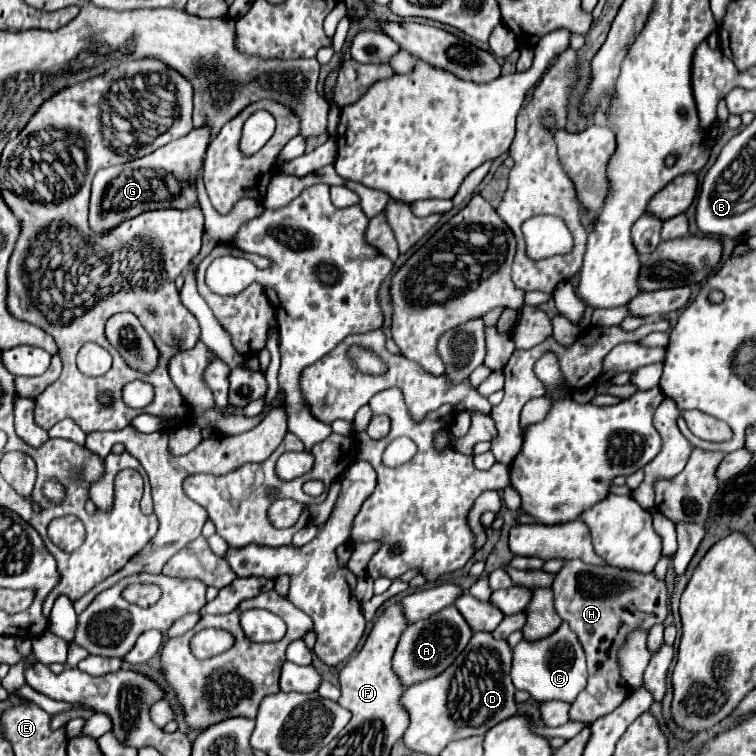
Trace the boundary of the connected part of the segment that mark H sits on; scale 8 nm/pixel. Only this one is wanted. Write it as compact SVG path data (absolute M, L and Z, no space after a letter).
M568 560L566 566L556 574L554 584L552 584L552 592L554 592L554 608L556 614L570 626L570 630L578 636L584 654L586 654L586 662L588 662L588 686L578 694L576 702L572 702L570 720L582 720L582 722L594 722L594 716L602 716L608 714L612 710L616 710L626 698L628 692L632 692L630 684L622 678L620 672L620 662L618 662L618 654L622 650L622 646L626 644L628 634L632 634L634 630L650 630L654 624L662 624L668 616L668 590L666 590L666 582L656 578L654 572L636 572L636 570L622 570L618 566L610 566L610 564L602 564L602 566L594 566L594 564L586 564L582 560Z

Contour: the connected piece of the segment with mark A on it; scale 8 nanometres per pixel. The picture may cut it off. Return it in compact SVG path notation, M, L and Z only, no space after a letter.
M448 606L448 610L440 610L440 614L432 614L432 618L418 620L404 630L398 642L392 666L396 674L400 674L400 680L404 682L404 686L408 688L416 682L434 678L440 672L444 672L460 654L460 650L464 650L470 638L472 638L472 628L464 620L464 616L458 612L456 606Z

